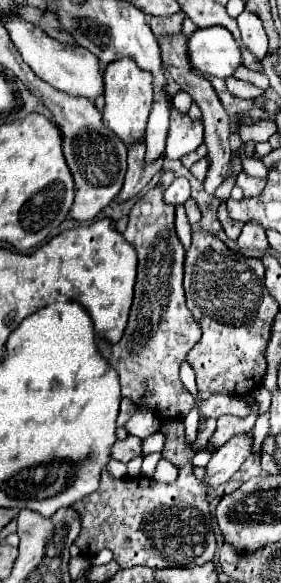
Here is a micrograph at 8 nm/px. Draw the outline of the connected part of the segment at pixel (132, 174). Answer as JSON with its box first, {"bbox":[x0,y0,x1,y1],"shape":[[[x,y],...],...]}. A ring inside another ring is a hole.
{"bbox":[119,139,163,201],"shape":[[[145,139],[135,143],[135,147],[129,147],[129,159],[127,159],[127,175],[125,175],[125,185],[119,193],[119,199],[125,201],[133,195],[137,195],[155,173],[161,171],[163,167],[163,157],[155,159],[155,163],[145,163]]]}

